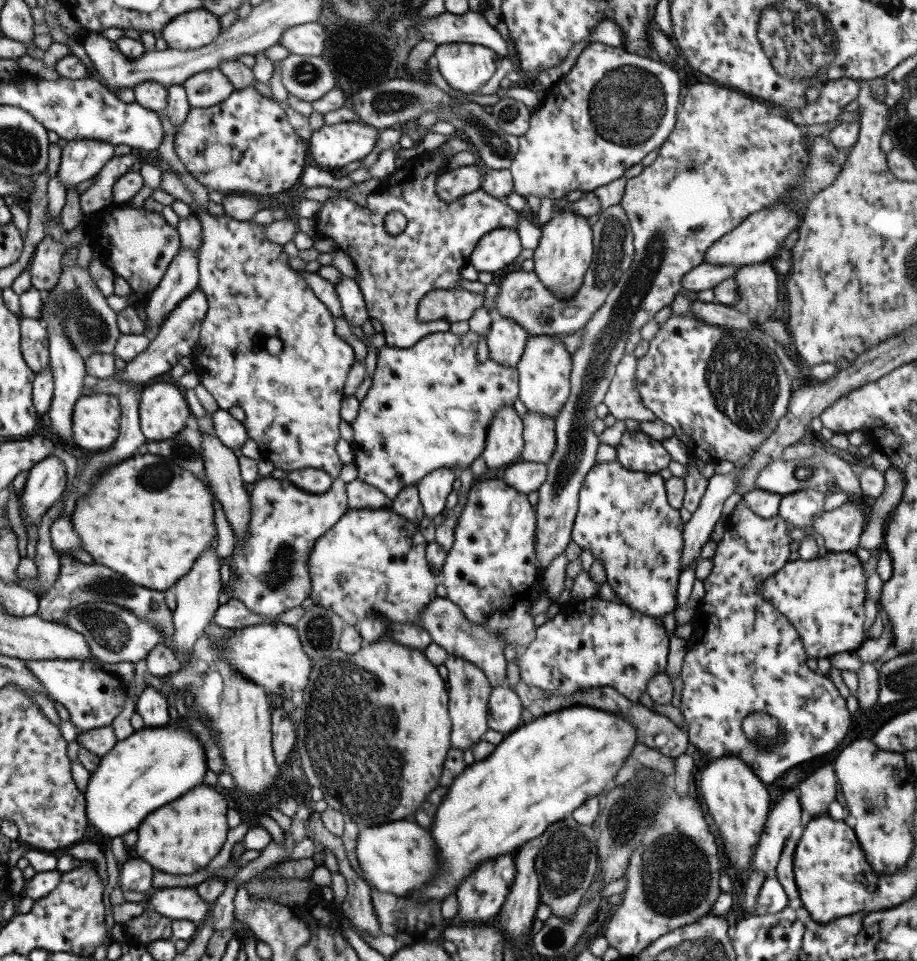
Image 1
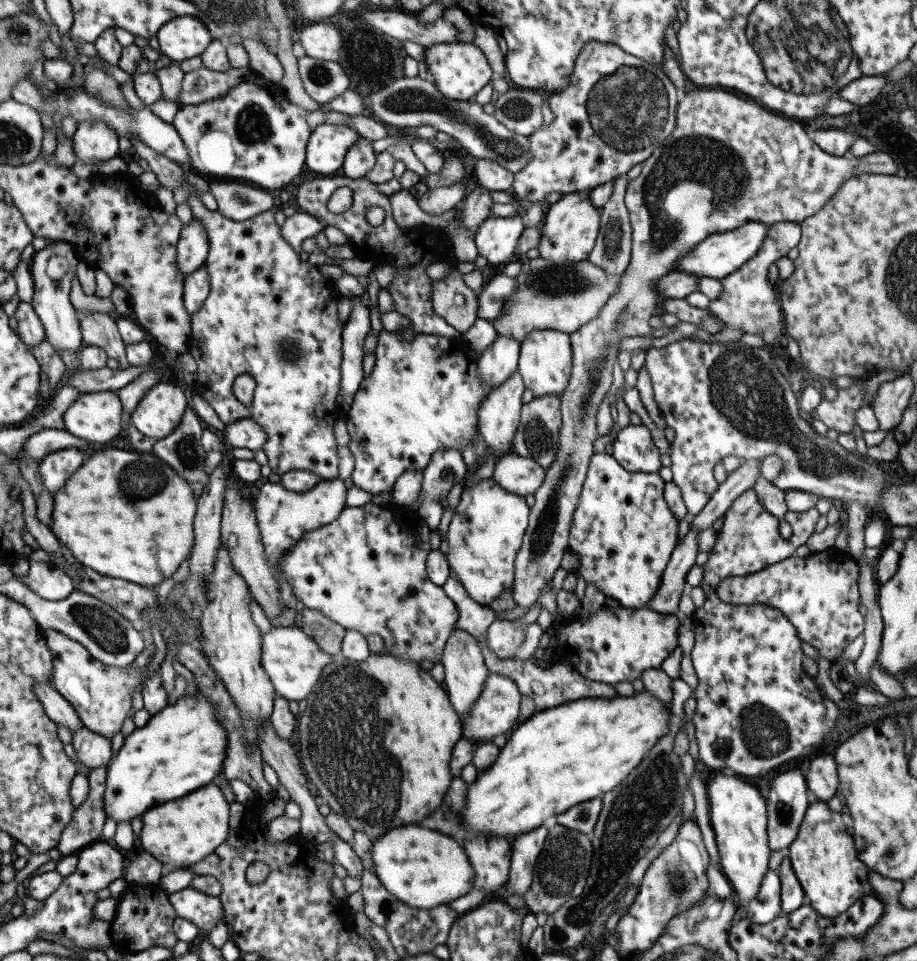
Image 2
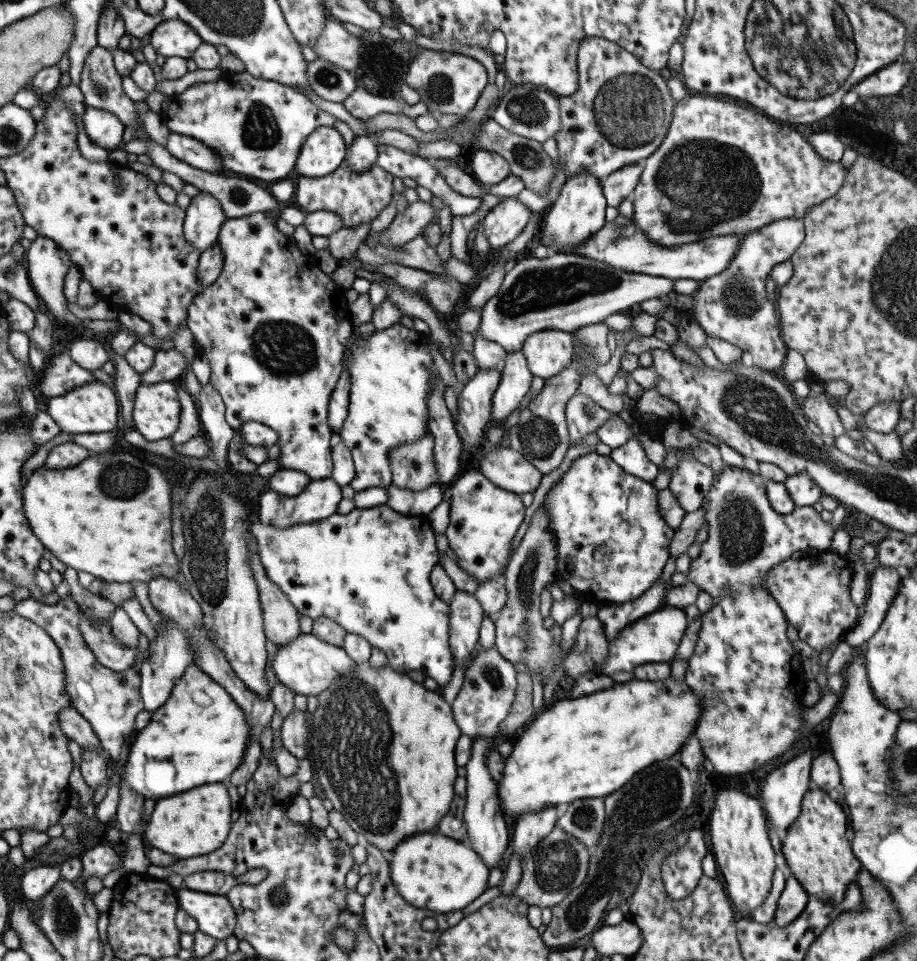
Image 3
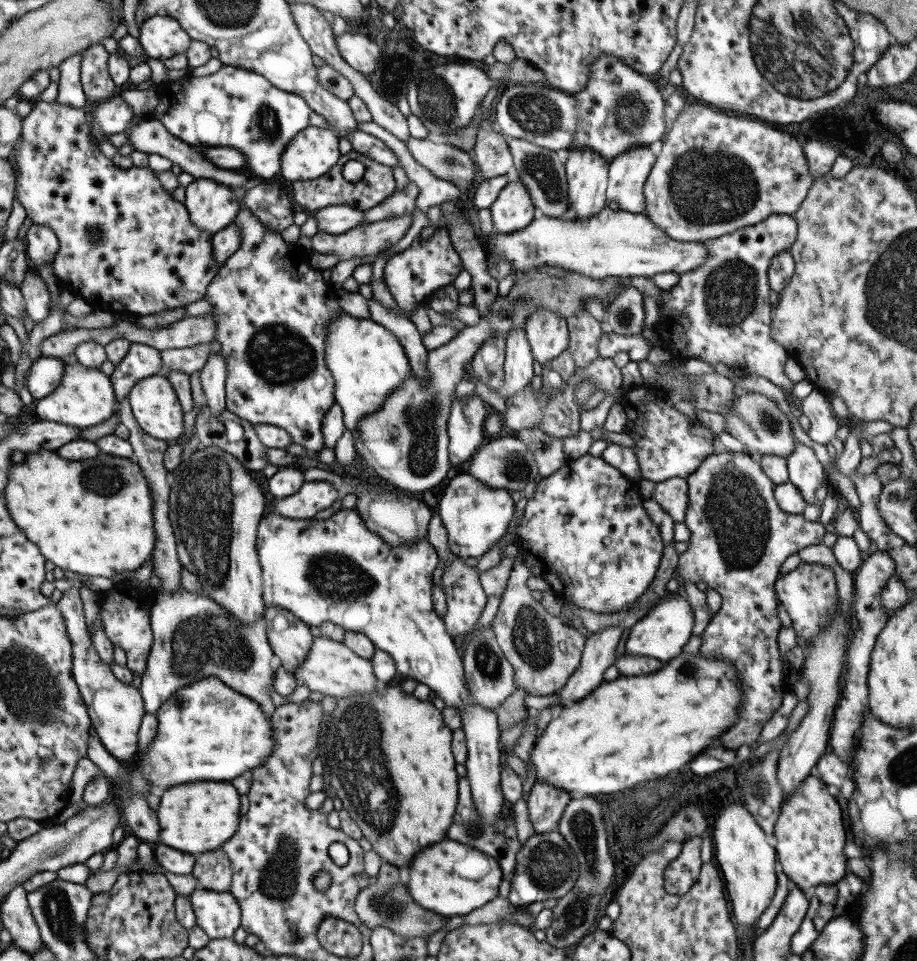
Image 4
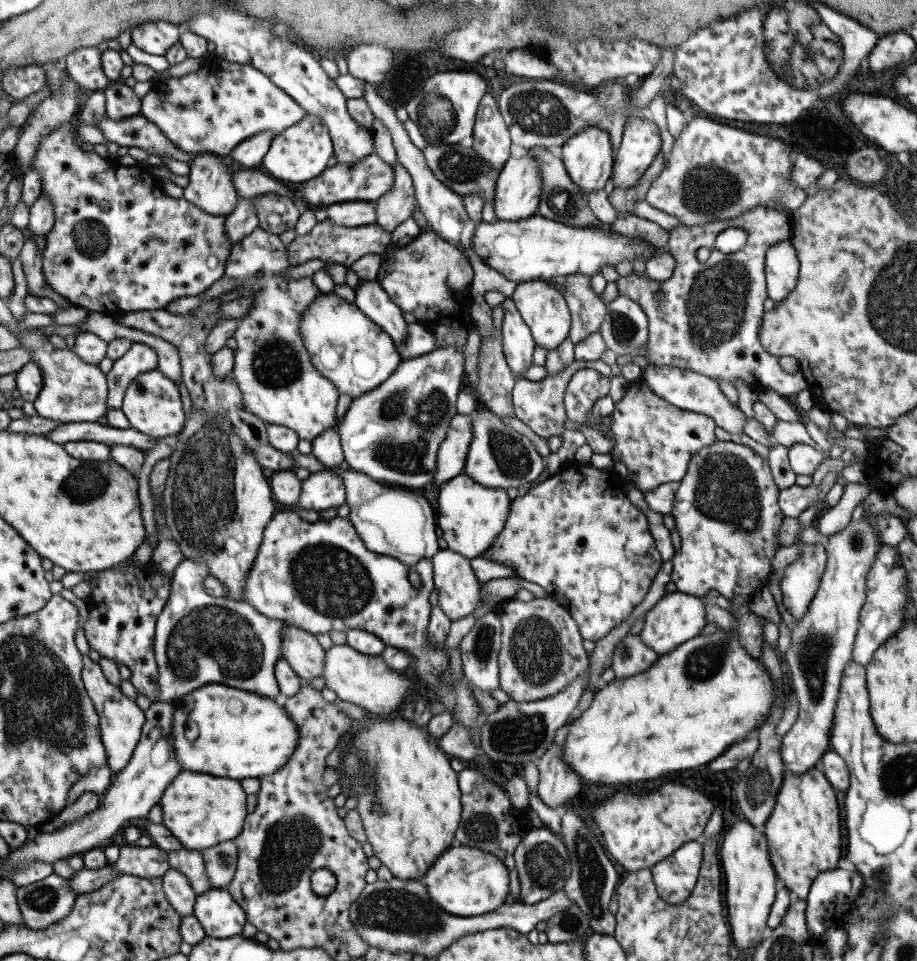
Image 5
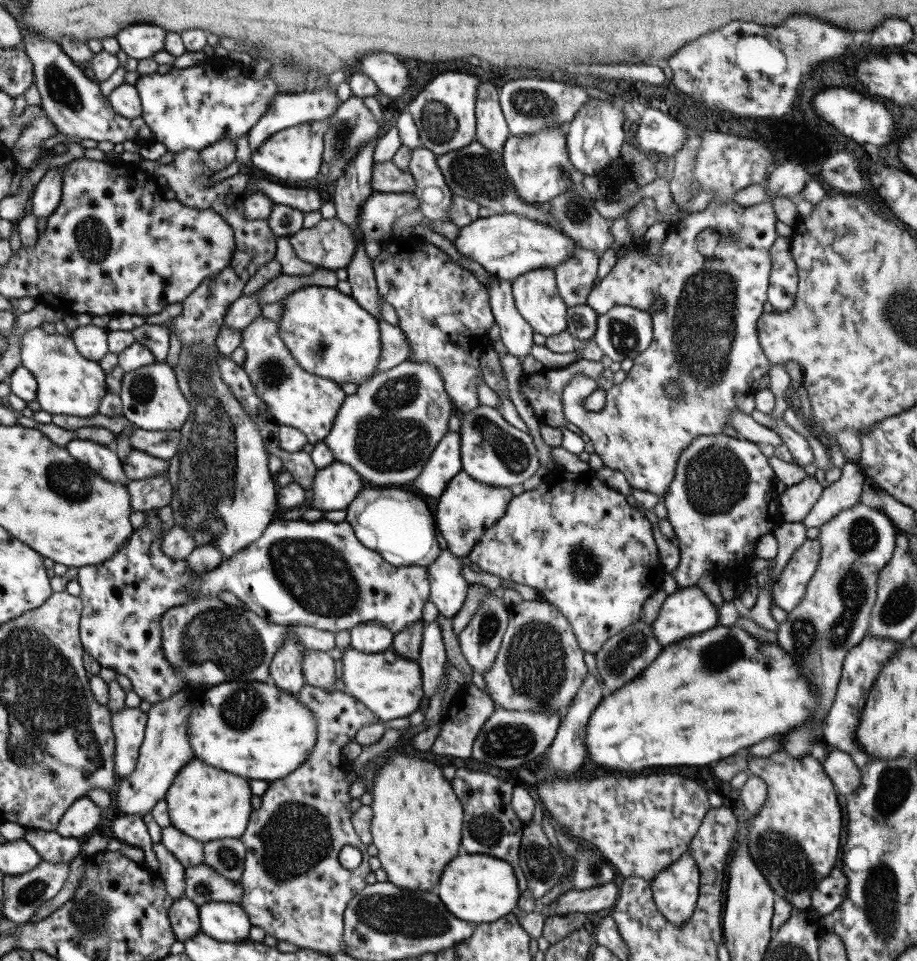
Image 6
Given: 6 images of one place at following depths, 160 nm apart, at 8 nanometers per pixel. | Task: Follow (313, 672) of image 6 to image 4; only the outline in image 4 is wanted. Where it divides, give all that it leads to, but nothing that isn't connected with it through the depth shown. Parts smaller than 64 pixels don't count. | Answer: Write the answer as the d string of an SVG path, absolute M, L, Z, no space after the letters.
M270 606L264 609L265 636L272 653L280 660L280 665L287 671L293 672L307 657L314 637L309 633L309 627L293 616L288 610Z

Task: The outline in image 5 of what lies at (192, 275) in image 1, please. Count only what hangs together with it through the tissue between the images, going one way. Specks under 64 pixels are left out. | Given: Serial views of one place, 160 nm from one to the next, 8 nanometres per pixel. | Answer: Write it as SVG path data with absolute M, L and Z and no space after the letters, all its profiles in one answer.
M200 153L193 157L188 162L190 171L188 173L189 183L182 188L182 198L193 204L203 212L211 213L212 215L227 216L241 198L234 189L228 166L222 163L222 160L217 154Z

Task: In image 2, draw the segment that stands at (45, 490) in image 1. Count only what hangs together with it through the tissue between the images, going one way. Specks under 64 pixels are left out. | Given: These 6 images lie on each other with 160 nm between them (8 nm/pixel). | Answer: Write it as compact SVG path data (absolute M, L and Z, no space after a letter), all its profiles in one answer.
M62 449L47 453L37 464L37 474L44 487L51 492L59 490L65 480L79 468L83 455L77 449Z

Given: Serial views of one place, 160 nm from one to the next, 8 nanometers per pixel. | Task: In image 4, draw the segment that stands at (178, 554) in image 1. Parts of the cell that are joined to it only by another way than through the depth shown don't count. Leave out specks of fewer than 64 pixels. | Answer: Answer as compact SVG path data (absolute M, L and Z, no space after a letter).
M39 450L39 452L27 453L21 464L9 466L7 484L5 484L4 487L4 495L7 512L10 514L13 522L21 529L21 533L23 533L25 538L31 543L37 546L39 553L41 553L41 556L43 556L45 560L49 560L54 566L62 570L71 570L71 572L75 572L75 574L110 578L113 574L117 574L121 571L123 572L124 570L137 570L143 562L153 554L155 532L153 532L153 517L151 516L152 500L147 487L147 481L145 481L145 477L143 477L143 473L141 473L139 466L134 464L132 459L97 453L93 458L69 462L67 460L61 460L55 451Z

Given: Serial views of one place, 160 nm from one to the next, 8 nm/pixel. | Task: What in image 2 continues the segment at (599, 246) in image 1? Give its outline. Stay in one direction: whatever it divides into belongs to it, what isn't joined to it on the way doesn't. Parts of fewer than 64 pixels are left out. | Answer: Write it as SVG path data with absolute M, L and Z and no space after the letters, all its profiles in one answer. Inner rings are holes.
M625 174L614 178L612 195L602 207L599 215L599 230L592 251L587 255L589 261L593 262L595 266L601 267L608 275L621 275L626 270L630 259L632 228L623 200L626 186ZM495 275L477 295L476 316L491 320L498 317L502 313L502 300L510 295L515 287L514 277Z

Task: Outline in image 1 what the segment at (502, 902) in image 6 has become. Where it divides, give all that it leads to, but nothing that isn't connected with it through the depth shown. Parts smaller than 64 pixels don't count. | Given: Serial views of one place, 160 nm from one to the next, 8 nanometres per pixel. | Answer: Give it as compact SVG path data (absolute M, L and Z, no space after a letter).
M397 820L383 826L360 827L356 838L356 869L361 869L361 878L379 892L405 897L409 892L421 889L437 872L437 848L427 830L417 824Z

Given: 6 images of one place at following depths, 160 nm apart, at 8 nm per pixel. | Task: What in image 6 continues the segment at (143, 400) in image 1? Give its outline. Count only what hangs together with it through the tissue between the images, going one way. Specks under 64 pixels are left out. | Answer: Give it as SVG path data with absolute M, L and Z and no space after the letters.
M153 361L125 373L118 393L122 403L122 416L134 427L147 431L183 429L190 410L175 381L173 369L165 362Z

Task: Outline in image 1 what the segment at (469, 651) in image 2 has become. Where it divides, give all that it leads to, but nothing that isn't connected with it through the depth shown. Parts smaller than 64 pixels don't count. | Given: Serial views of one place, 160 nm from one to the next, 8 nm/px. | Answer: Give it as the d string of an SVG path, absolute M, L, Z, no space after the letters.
M449 655L442 665L448 672L445 682L448 690L448 717L451 721L450 748L465 750L479 741L479 737L488 729L487 699L491 687L483 671L464 658Z

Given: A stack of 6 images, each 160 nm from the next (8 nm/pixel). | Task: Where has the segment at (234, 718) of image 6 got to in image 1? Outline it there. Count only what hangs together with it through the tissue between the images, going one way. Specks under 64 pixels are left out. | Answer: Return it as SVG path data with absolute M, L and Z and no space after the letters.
M179 716L173 724L165 723L157 728L142 727L133 731L127 738L117 741L109 752L100 757L97 768L90 773L86 791L84 792L85 816L97 833L112 839L120 837L129 830L136 830L141 820L159 806L179 798L187 790L200 785L207 770L205 748L203 744L187 729L187 725Z

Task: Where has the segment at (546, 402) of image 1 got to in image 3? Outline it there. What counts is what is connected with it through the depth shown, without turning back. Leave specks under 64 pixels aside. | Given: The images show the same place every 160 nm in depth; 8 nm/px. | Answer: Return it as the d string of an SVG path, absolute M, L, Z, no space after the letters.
M555 329L534 332L523 341L520 351L532 376L546 381L571 364L572 333Z

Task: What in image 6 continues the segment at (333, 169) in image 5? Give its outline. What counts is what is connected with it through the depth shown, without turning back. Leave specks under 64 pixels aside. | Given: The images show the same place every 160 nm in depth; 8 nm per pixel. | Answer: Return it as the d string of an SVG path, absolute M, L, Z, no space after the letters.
M385 161L375 162L372 166L370 185L375 193L411 193L415 183L408 170L401 170L391 161Z

